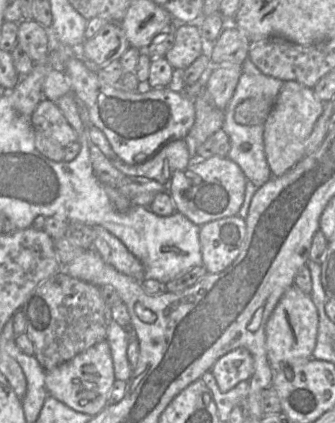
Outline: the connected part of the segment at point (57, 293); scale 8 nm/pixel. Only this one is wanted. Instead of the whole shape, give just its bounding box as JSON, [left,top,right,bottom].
[21,269,113,372]

